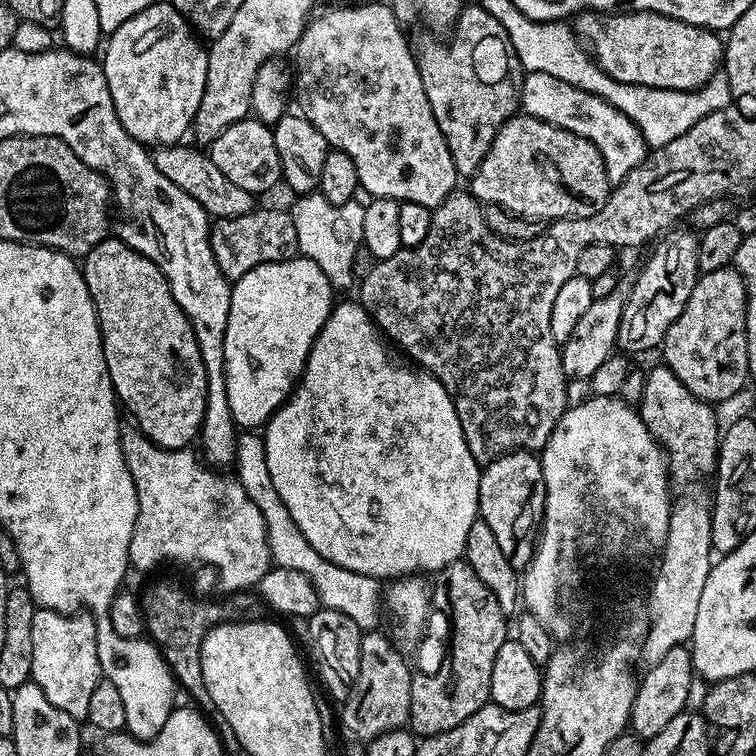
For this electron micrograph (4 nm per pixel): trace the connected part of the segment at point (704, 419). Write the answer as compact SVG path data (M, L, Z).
M659 366L645 379L644 396L638 411L646 430L658 441L668 457L668 474L673 485L685 486L711 477L720 456L722 424L716 421L716 412L707 400L700 400L666 366Z

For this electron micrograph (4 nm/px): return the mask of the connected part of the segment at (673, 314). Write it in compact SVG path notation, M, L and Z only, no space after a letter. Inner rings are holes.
M673 227L655 241L656 249L649 254L644 269L637 274L628 301L623 301L616 342L625 353L644 352L647 348L659 349L666 330L670 330L678 314L682 314L682 306L686 306L686 298L690 298L690 290L694 290L698 279L698 236L695 231L687 232L680 227Z

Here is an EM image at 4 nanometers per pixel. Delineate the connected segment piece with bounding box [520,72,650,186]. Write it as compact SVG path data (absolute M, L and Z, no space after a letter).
M527 73L520 85L520 105L525 115L550 122L594 142L602 154L606 178L613 186L623 182L626 174L641 164L650 151L640 127L622 114L622 110L578 86L570 86L570 82L562 82L562 78L554 78L554 74Z

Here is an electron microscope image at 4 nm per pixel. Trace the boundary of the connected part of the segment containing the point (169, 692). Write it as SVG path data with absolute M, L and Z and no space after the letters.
M118 634L108 638L108 644L98 646L98 662L103 679L118 686L118 698L124 707L124 727L136 740L152 740L174 707L172 699L178 690L176 677L151 639L127 640Z

